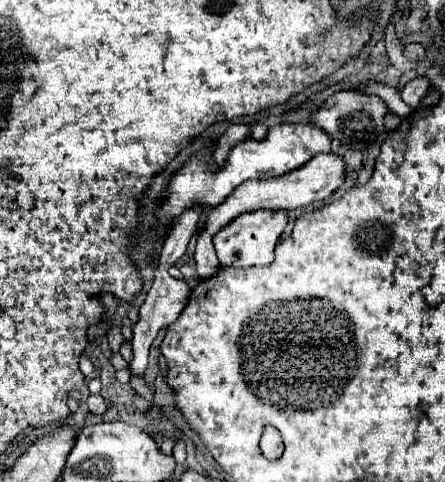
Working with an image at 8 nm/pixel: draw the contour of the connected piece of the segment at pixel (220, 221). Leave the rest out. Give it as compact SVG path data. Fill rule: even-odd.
M326 153L326 155L316 155L314 159L310 159L310 163L306 163L306 167L300 167L298 171L290 171L278 179L250 179L242 185L238 185L218 207L214 207L206 219L206 225L202 227L198 241L196 241L196 265L198 265L198 275L202 279L214 275L216 267L218 267L218 257L212 245L212 237L226 227L232 219L236 219L242 213L248 211L260 211L260 209L298 209L304 205L310 205L314 201L322 201L326 197L330 197L340 185L342 185L342 177L344 177L344 161L338 155Z

